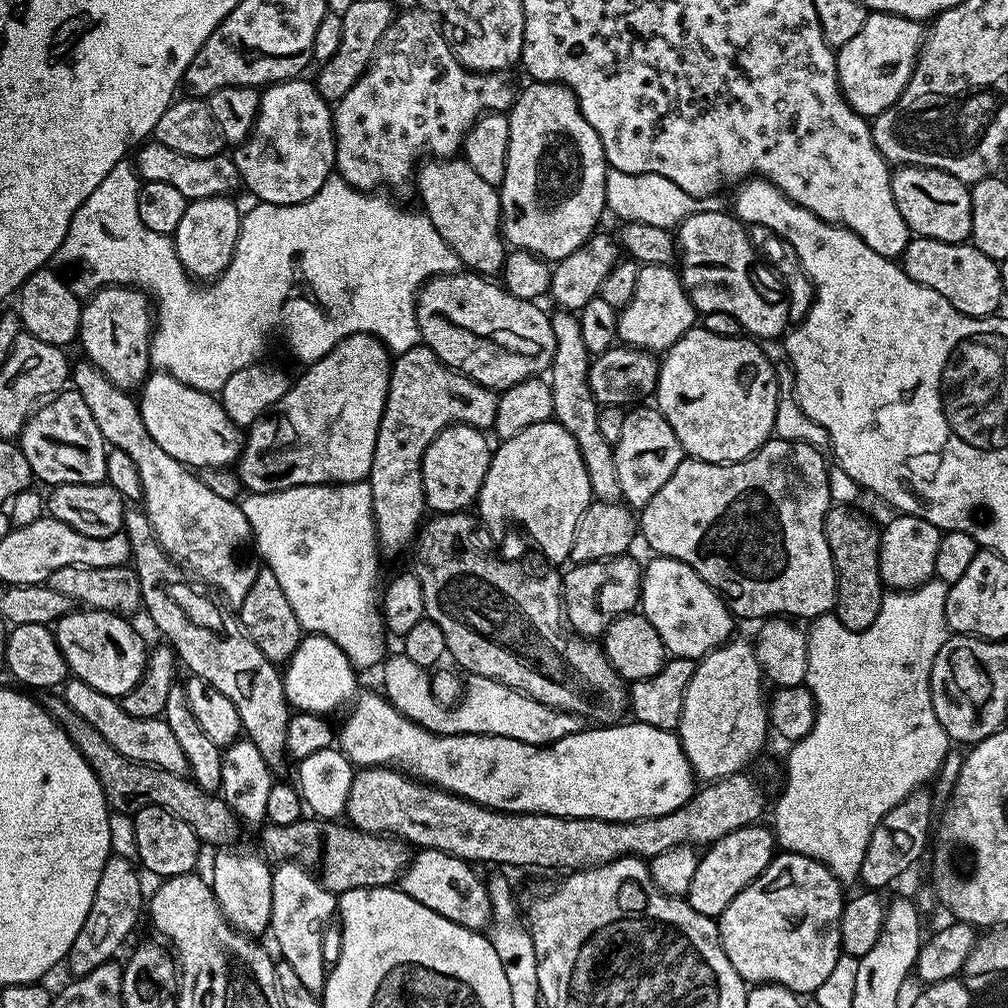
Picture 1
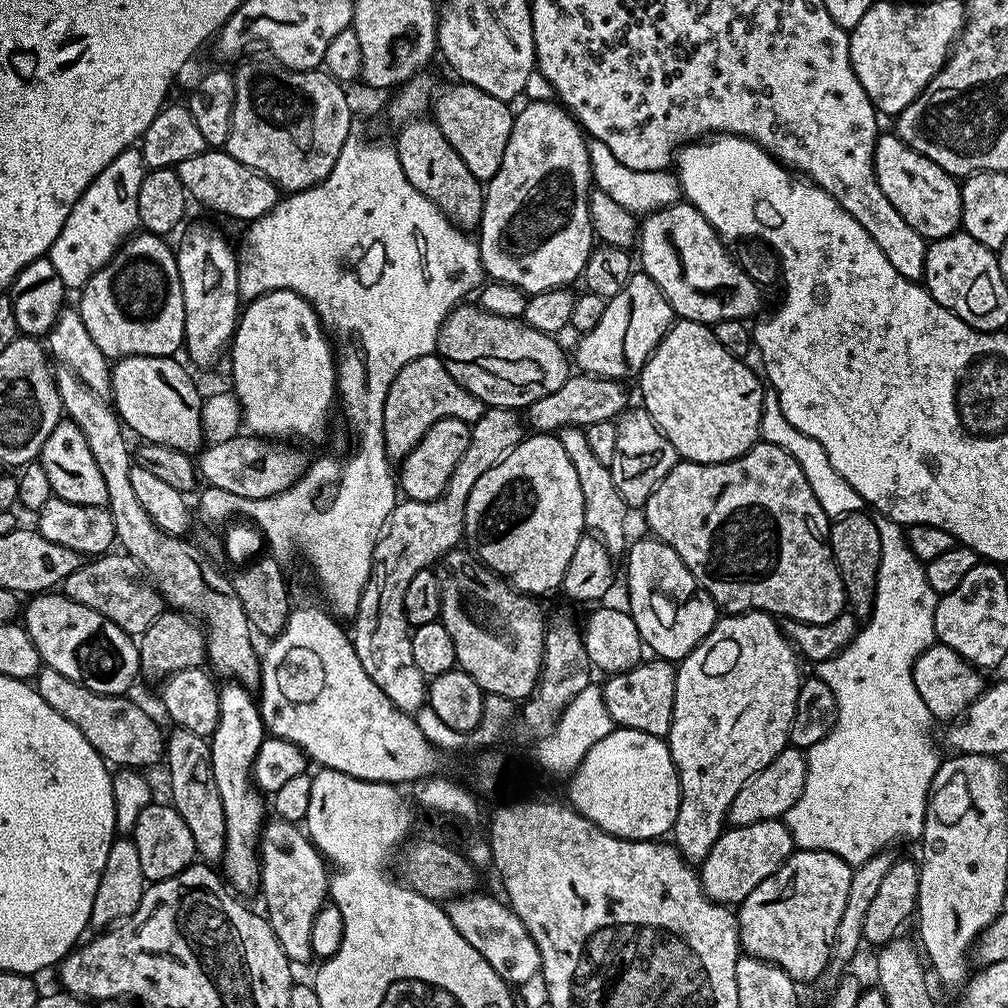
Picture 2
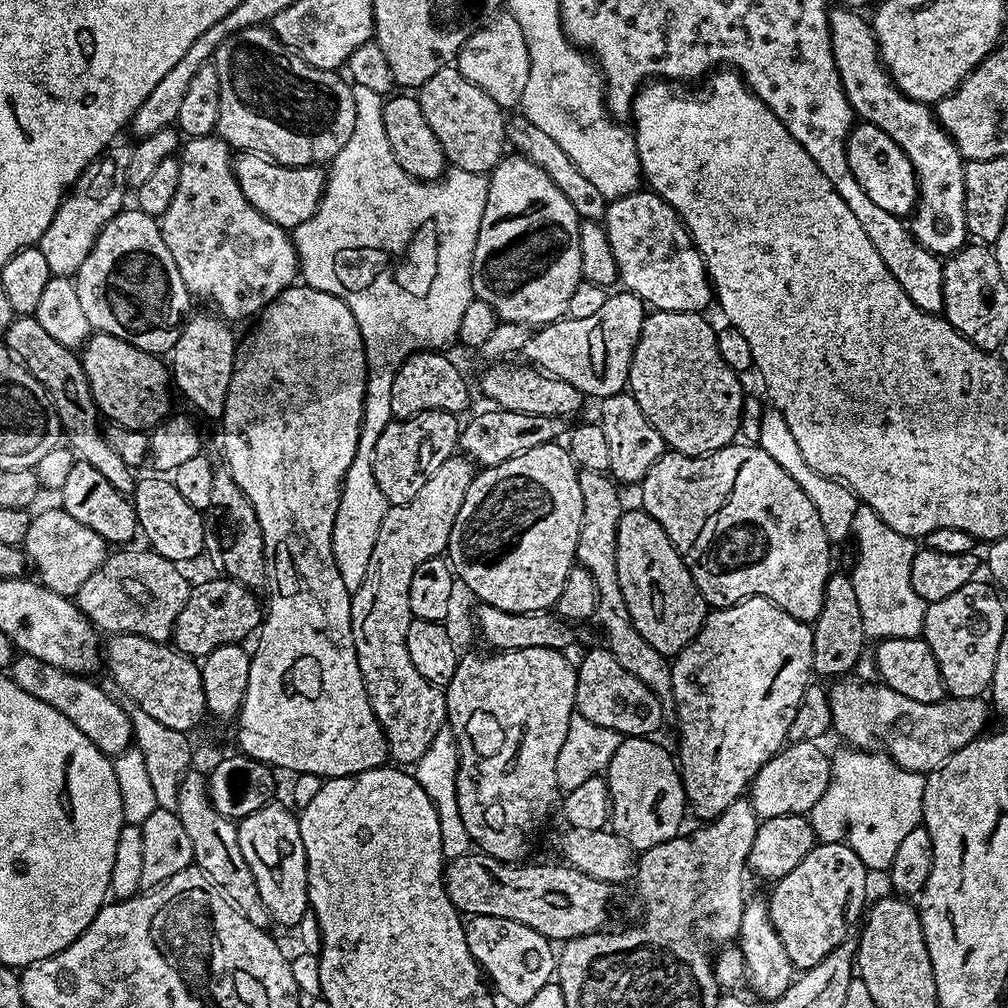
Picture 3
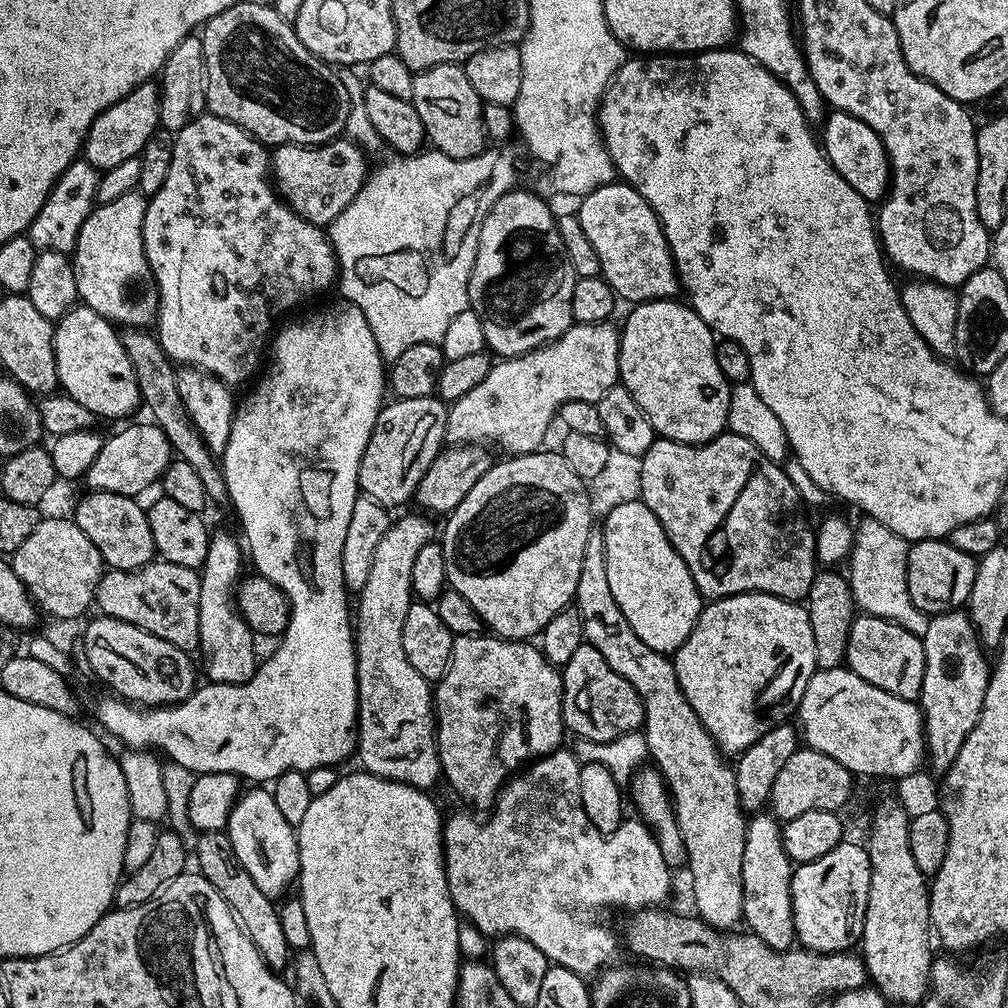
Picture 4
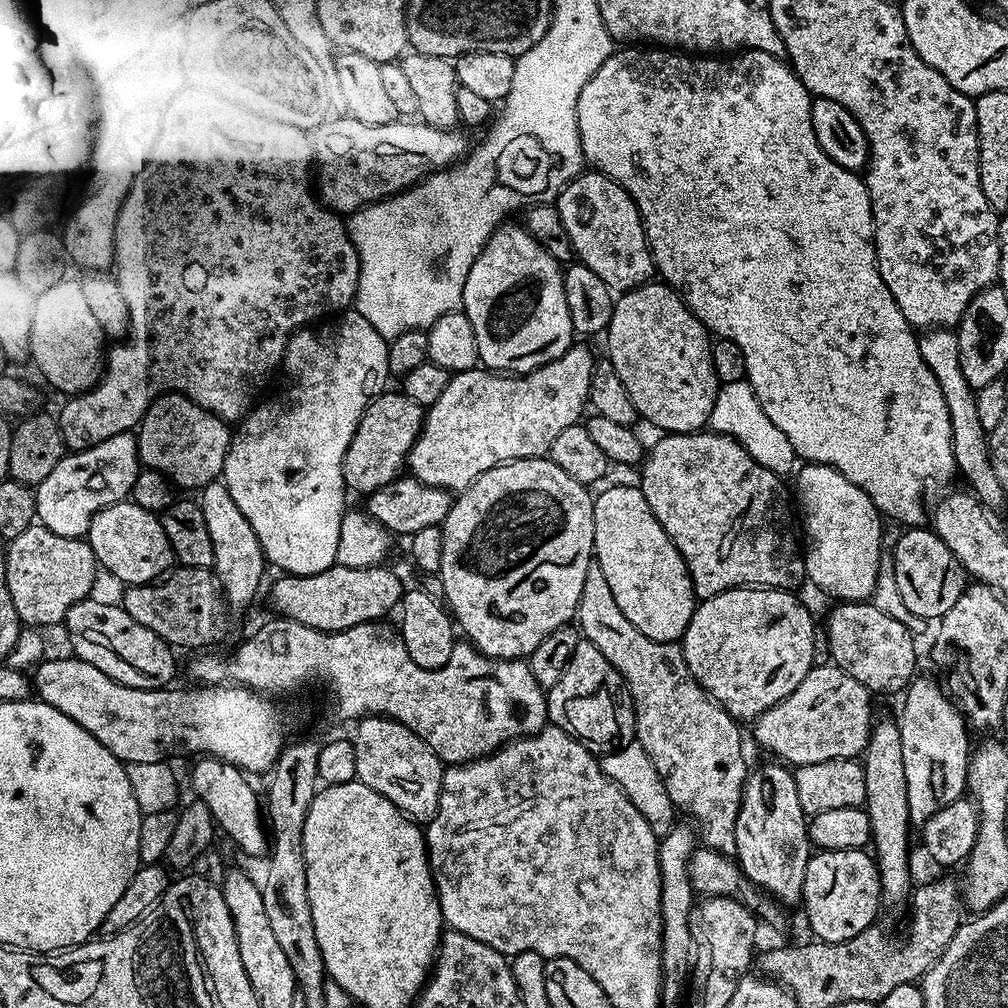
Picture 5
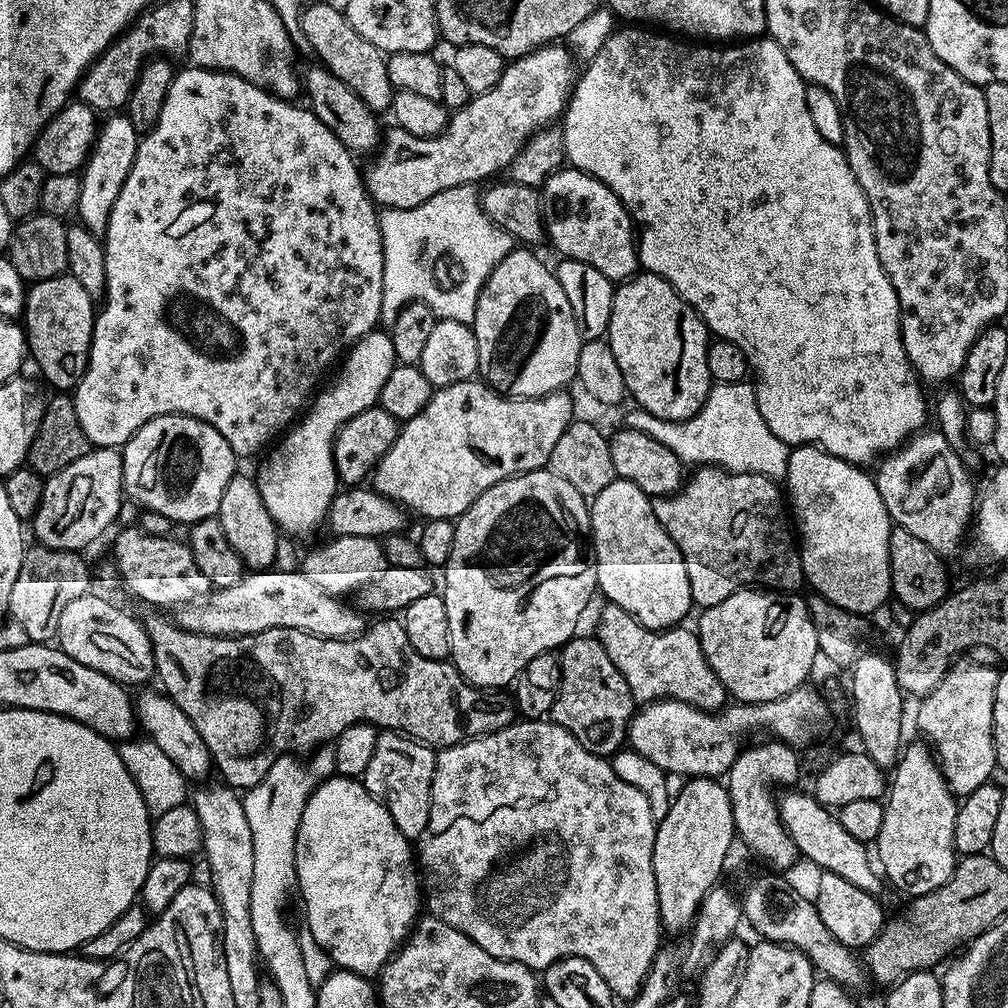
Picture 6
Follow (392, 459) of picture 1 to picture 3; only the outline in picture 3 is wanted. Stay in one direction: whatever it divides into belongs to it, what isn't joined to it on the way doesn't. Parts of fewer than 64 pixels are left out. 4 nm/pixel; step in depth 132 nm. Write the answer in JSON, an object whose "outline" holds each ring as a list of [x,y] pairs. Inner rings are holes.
{"outline":[[[429,350],[415,352],[404,359],[398,374],[394,374],[394,386],[390,386],[390,410],[395,419],[405,420],[430,410],[460,414],[467,406],[468,384],[455,362],[444,355],[443,351]]]}

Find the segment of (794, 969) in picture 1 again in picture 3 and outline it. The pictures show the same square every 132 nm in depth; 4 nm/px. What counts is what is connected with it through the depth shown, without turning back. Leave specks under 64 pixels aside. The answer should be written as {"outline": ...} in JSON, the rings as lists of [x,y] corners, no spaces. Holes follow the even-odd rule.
{"outline":[[[817,843],[790,874],[771,885],[772,896],[767,897],[770,922],[774,922],[774,930],[790,954],[793,969],[818,966],[830,950],[845,943],[848,928],[844,925],[844,907],[848,904],[852,912],[865,911],[868,877],[869,870],[850,846]]]}

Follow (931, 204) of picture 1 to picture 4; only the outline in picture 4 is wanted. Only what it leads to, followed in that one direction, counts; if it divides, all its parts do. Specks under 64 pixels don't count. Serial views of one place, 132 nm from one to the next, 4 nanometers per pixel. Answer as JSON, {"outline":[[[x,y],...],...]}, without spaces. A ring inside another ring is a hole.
{"outline":[[[835,110],[827,113],[822,127],[822,147],[834,170],[838,170],[838,174],[842,174],[842,178],[846,178],[846,182],[850,182],[850,186],[854,186],[854,190],[858,190],[864,200],[883,201],[890,187],[890,169],[882,138],[878,138],[878,134],[874,134],[874,130],[866,126],[866,122]]]}

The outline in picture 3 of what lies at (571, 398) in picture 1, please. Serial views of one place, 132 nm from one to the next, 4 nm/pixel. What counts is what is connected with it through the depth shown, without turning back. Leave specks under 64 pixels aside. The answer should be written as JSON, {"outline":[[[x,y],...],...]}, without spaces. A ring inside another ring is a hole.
{"outline":[[[580,472],[578,487],[582,490],[582,526],[578,534],[576,547],[576,564],[585,568],[594,578],[594,586],[598,586],[598,602],[596,603],[595,623],[600,623],[604,631],[603,643],[609,652],[622,662],[622,670],[630,670],[638,682],[646,682],[650,690],[660,699],[660,703],[668,706],[672,699],[672,664],[669,657],[664,656],[634,626],[630,618],[630,610],[626,606],[626,598],[622,594],[622,582],[618,582],[618,522],[623,518],[626,505],[620,501],[621,489],[611,475],[603,472]]]}

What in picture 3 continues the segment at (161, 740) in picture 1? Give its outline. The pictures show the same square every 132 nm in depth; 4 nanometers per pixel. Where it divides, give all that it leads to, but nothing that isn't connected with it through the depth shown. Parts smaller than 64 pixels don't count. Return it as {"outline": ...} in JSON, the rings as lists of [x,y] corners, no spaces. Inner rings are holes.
{"outline":[[[23,654],[13,659],[10,675],[19,688],[26,690],[26,694],[38,698],[38,702],[46,702],[46,706],[54,706],[58,714],[70,718],[70,722],[74,722],[74,726],[78,726],[78,730],[82,730],[82,734],[86,734],[86,738],[90,738],[90,742],[94,742],[105,756],[113,758],[133,747],[132,723],[127,707],[108,696],[107,690],[99,688],[87,675],[67,672],[58,666],[50,666],[50,662]]]}

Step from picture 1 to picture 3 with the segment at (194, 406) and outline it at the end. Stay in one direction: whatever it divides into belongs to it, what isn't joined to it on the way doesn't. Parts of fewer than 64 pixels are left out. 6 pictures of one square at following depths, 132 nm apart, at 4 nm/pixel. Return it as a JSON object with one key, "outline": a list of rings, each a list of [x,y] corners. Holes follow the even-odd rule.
{"outline":[[[96,332],[88,337],[82,359],[94,402],[105,421],[120,424],[123,428],[151,430],[169,415],[173,389],[169,369],[165,361],[164,364],[160,361],[163,359],[159,355],[130,346],[130,342],[122,342],[122,338]]]}

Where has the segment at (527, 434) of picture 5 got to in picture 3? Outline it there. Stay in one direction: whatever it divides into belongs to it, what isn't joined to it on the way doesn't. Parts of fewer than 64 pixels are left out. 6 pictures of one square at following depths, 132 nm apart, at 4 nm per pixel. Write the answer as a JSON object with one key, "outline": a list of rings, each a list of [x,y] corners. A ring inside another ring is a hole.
{"outline":[[[613,291],[591,318],[561,318],[553,324],[537,327],[530,342],[526,342],[523,359],[541,372],[570,382],[570,386],[588,398],[603,398],[625,391],[632,355],[642,334],[646,305],[634,293],[619,291]]]}

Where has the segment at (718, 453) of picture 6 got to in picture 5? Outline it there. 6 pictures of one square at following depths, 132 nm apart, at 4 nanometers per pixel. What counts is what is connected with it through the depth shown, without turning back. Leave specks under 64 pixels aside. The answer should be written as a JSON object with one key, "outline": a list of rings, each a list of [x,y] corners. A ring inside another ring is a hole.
{"outline":[[[747,379],[720,384],[717,387],[714,410],[710,414],[707,427],[737,440],[750,454],[750,458],[754,458],[754,462],[766,466],[766,470],[770,470],[775,476],[788,478],[797,471],[798,457],[794,446],[790,446],[790,438],[786,438],[786,434],[782,434],[782,430],[778,430],[778,426],[774,426],[770,418],[766,418],[766,410],[762,410]]]}

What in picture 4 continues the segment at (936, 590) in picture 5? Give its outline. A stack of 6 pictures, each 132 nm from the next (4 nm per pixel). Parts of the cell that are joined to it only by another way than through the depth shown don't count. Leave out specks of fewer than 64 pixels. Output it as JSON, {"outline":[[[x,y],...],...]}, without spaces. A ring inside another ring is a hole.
{"outline":[[[947,539],[915,541],[909,547],[906,562],[906,586],[910,590],[910,602],[914,602],[918,610],[929,614],[963,609],[974,586],[977,563],[977,557],[956,549]]]}

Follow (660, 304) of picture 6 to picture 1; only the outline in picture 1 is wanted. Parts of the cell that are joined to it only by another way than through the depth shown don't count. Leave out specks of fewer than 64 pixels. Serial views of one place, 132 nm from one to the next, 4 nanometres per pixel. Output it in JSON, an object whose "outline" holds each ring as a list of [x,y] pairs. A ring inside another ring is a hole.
{"outline":[[[697,326],[691,328],[682,338],[678,338],[678,342],[674,342],[674,346],[663,353],[654,393],[654,404],[660,409],[660,413],[666,418],[666,422],[670,422],[670,430],[674,430],[678,442],[684,447],[685,453],[691,459],[705,460],[711,464],[736,464],[740,460],[745,460],[747,456],[754,455],[767,440],[773,439],[774,414],[778,410],[780,387],[778,386],[773,357],[768,357],[756,344],[759,343],[755,339],[745,338],[743,335],[719,336],[718,334],[710,334],[710,330],[706,330],[703,326]]]}

